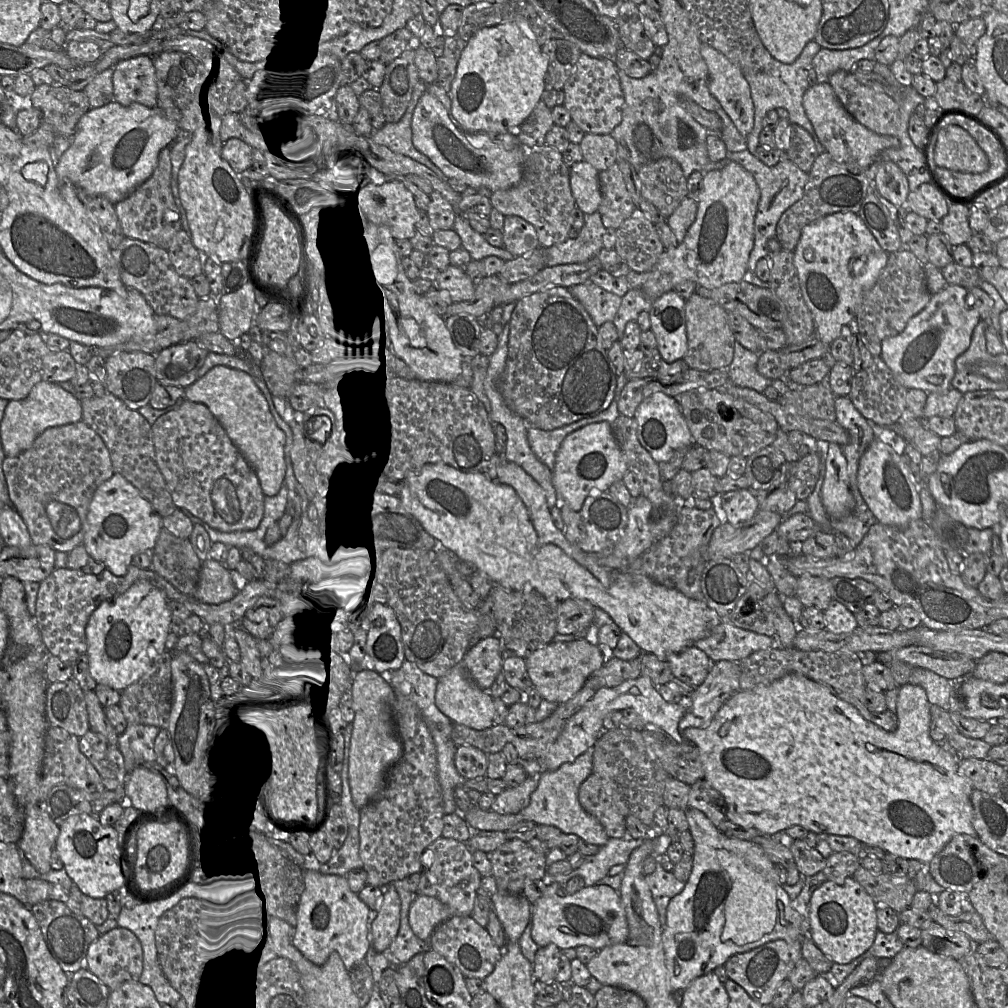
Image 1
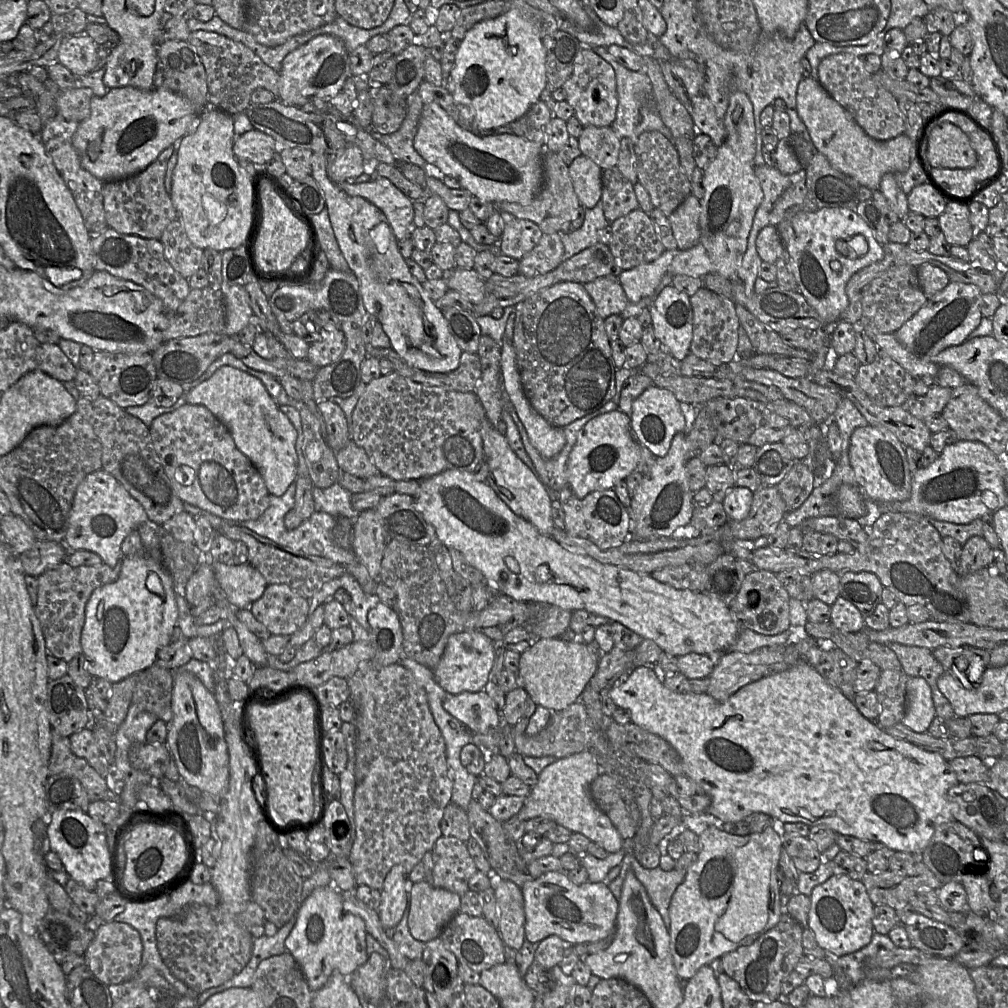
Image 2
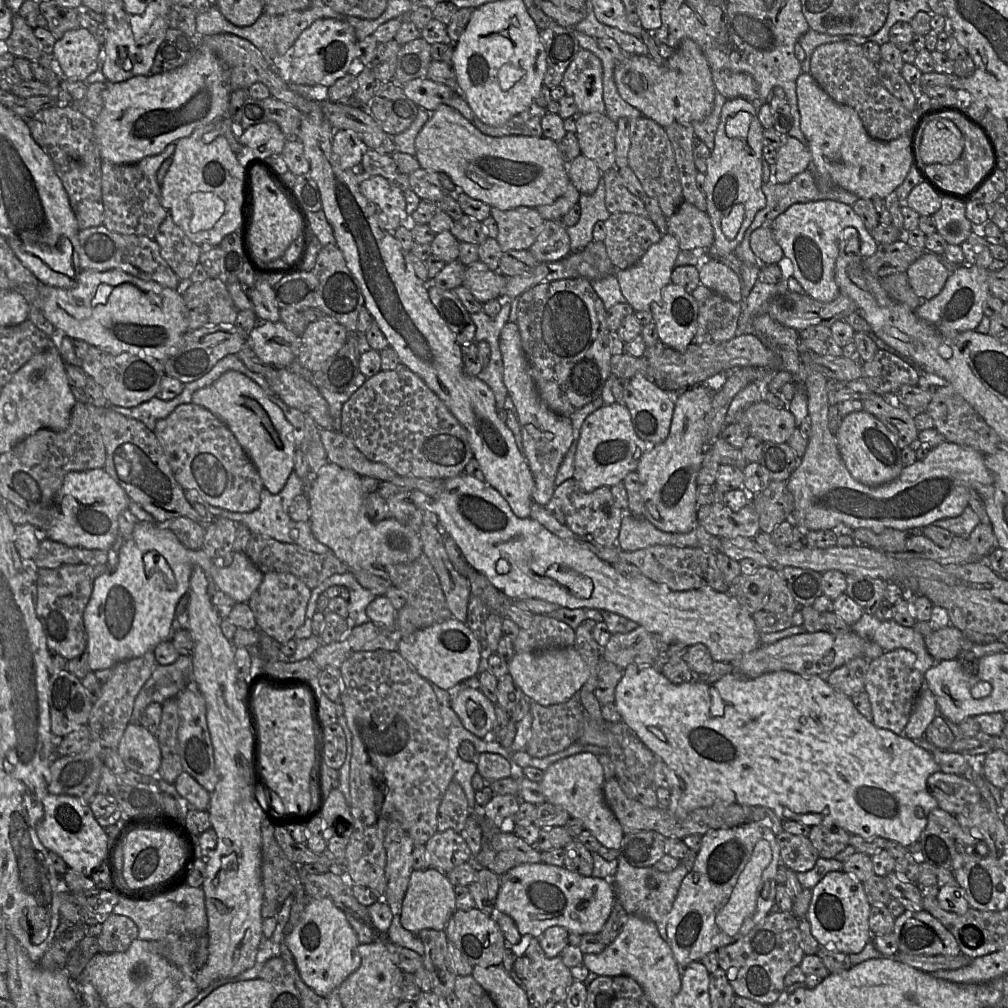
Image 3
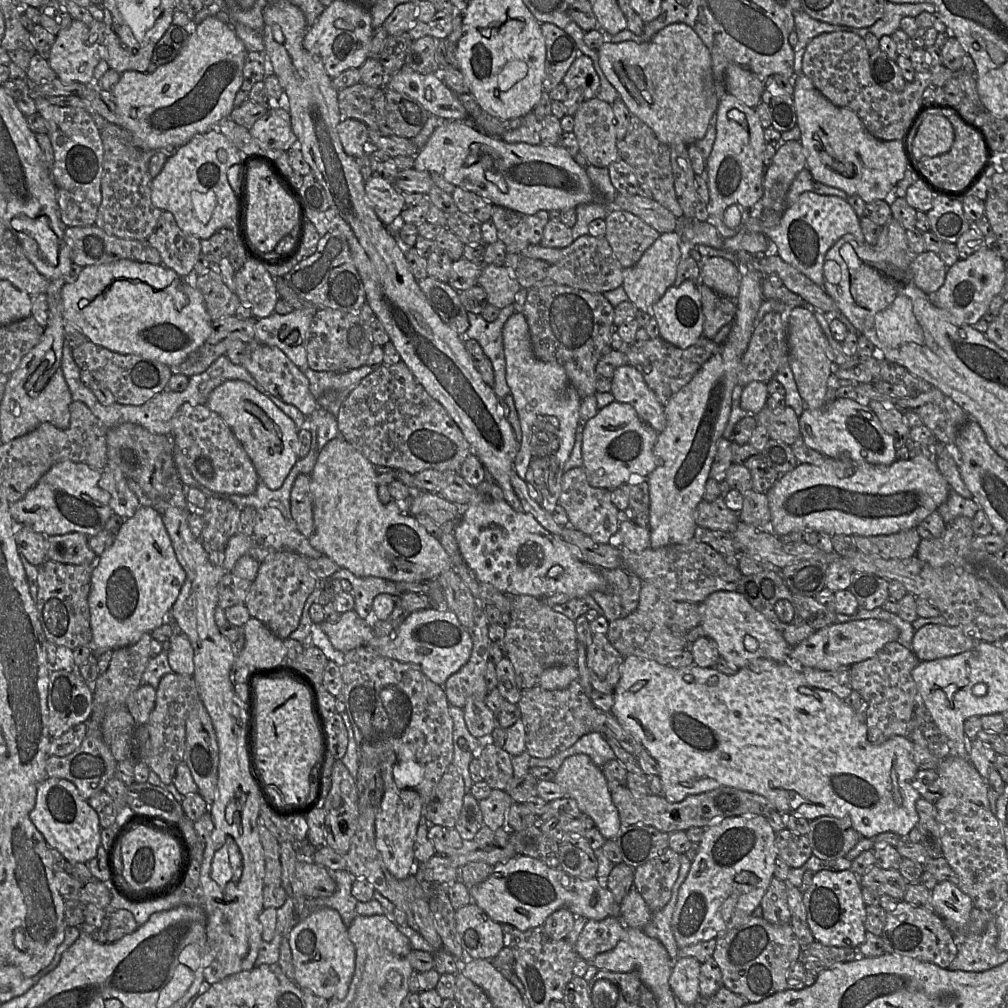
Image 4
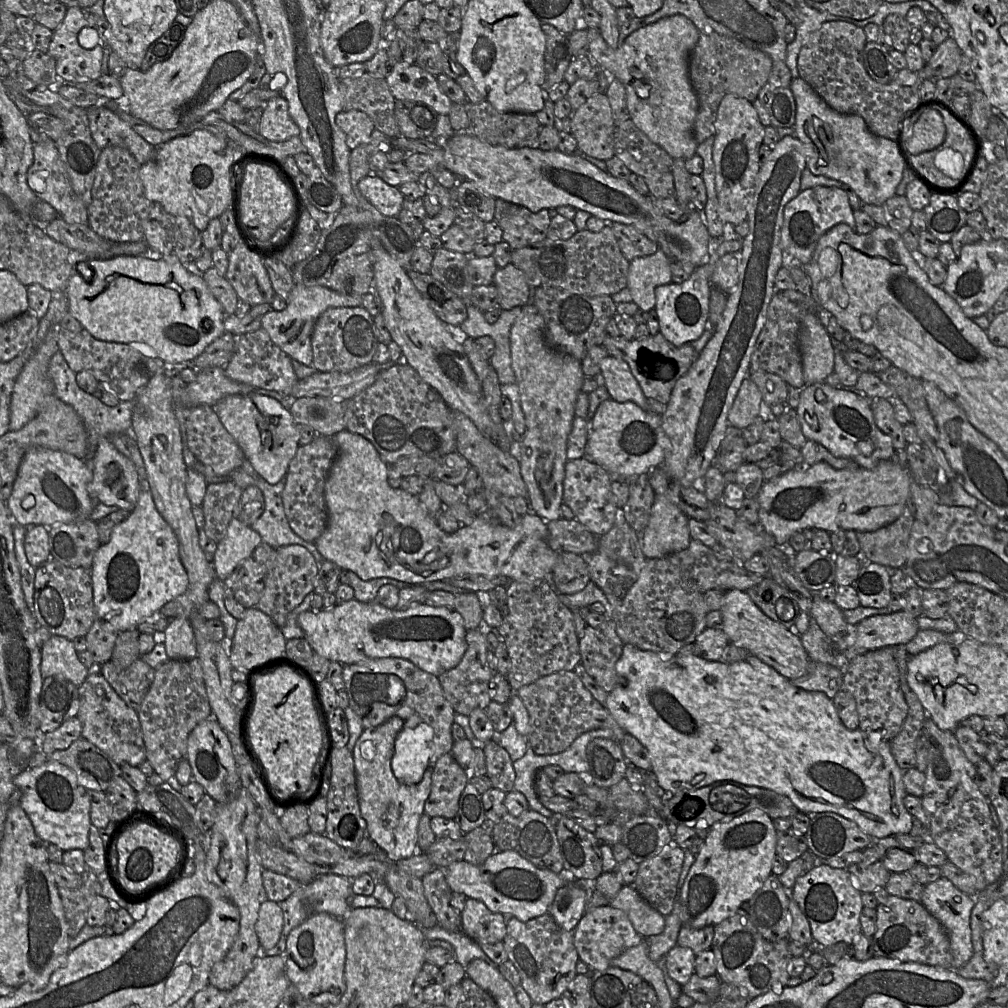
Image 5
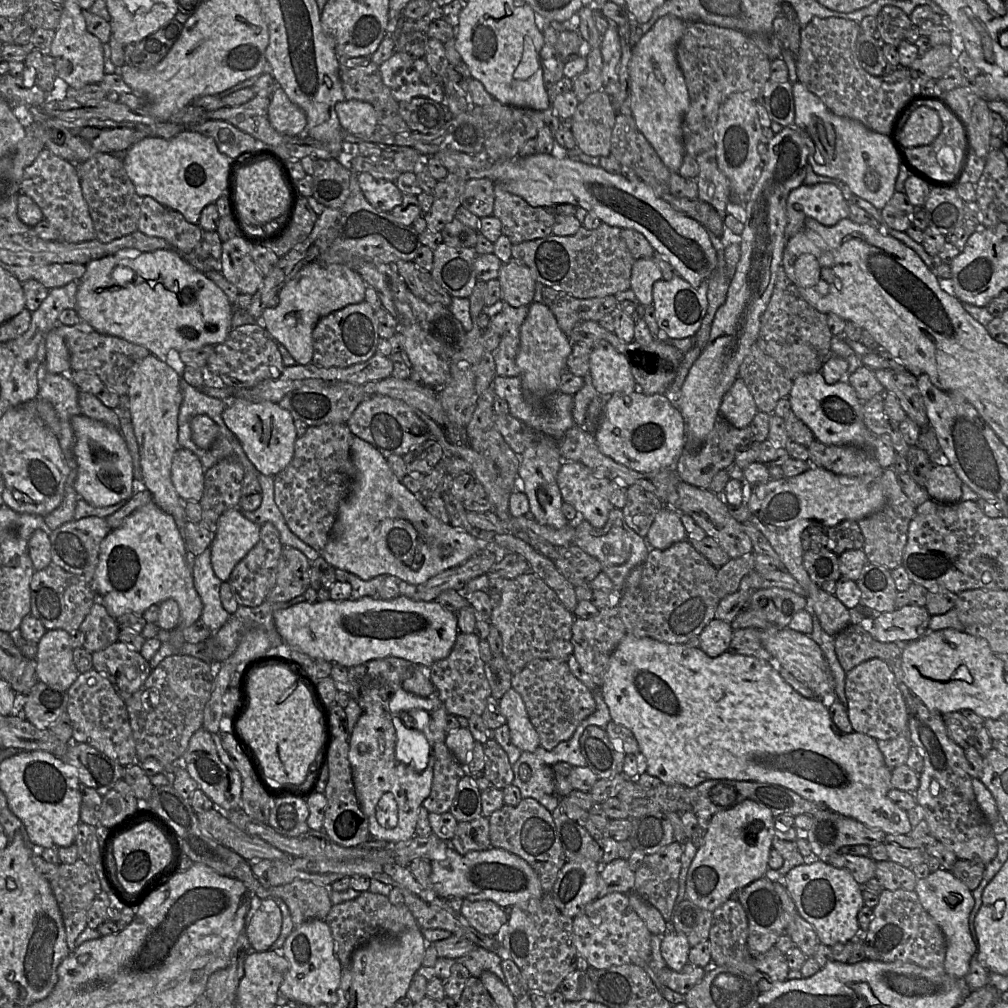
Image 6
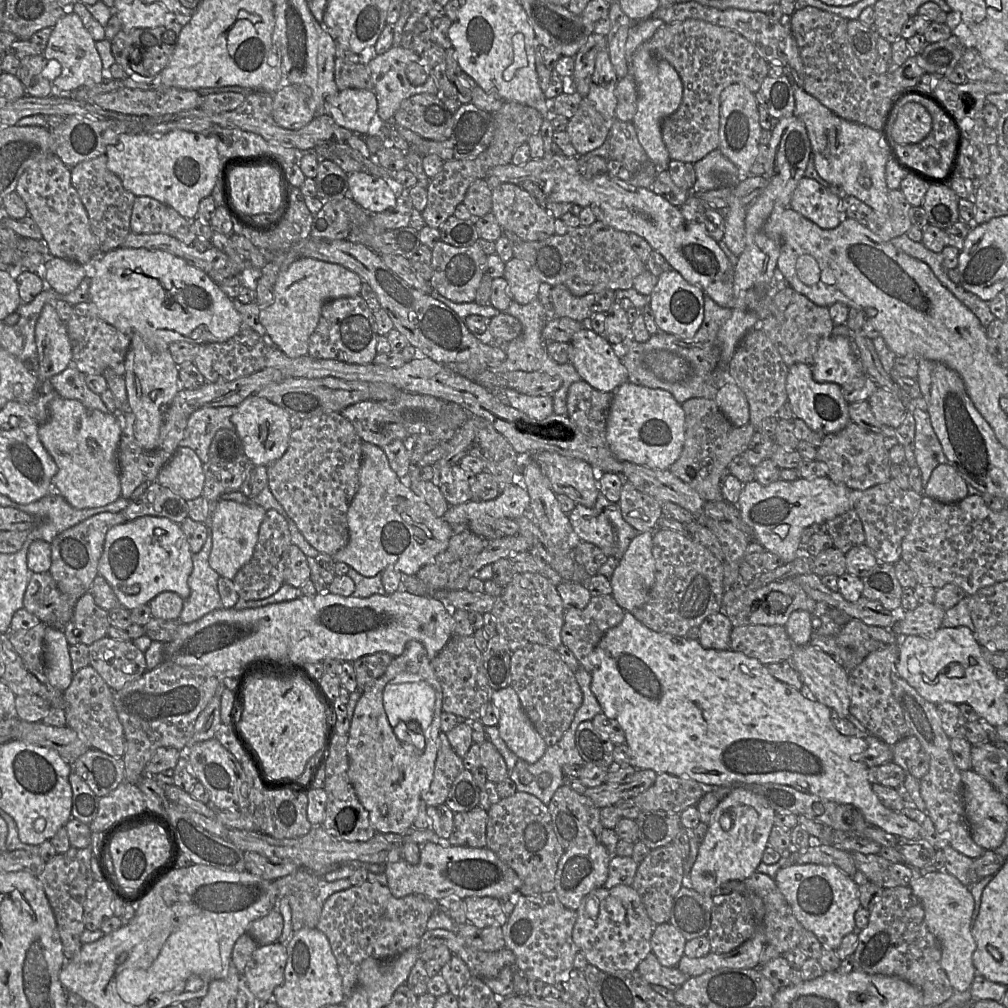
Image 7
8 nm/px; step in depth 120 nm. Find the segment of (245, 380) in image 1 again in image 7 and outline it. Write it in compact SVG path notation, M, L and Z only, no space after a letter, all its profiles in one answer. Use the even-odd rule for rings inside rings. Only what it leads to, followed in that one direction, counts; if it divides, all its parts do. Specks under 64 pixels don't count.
M256 394L248 396L237 406L231 422L242 442L249 461L255 465L268 466L279 460L286 452L292 432L290 415L278 405Z

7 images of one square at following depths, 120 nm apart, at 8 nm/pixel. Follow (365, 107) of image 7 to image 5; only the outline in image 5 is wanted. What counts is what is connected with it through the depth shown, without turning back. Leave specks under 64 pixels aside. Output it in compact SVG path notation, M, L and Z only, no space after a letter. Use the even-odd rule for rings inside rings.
M343 110L336 115L336 123L347 137L350 149L368 143L375 130L371 118L359 110Z

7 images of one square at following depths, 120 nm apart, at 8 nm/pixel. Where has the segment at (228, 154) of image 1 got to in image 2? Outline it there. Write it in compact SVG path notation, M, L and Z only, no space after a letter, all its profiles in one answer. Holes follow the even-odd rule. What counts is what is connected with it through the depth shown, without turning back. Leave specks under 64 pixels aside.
M254 128L236 136L233 152L236 159L247 160L254 165L266 165L277 152L277 143L271 136Z

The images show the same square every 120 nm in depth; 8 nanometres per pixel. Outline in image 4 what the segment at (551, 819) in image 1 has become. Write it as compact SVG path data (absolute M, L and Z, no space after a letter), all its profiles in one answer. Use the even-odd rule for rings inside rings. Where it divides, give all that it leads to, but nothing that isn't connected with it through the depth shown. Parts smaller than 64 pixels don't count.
M576 754L568 757L555 772L553 781L562 788L566 797L577 802L582 813L592 818L595 827L606 840L614 840L617 837L621 826L618 810L612 801L607 779L601 768L595 765L588 755Z

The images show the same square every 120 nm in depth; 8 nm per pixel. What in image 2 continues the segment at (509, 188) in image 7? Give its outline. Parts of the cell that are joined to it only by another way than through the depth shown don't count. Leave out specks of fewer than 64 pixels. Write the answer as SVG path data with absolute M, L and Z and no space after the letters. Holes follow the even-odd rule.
M500 212L500 215L504 230L498 248L502 254L520 260L539 243L543 232L530 220L516 218L507 212Z

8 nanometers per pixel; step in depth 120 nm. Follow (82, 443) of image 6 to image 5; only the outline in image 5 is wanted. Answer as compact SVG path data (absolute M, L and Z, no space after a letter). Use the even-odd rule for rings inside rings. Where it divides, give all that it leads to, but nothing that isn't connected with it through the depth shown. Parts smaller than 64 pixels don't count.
M101 438L92 458L93 478L88 484L90 496L106 506L116 506L119 509L132 512L139 495L139 477L133 462L117 450L109 438Z

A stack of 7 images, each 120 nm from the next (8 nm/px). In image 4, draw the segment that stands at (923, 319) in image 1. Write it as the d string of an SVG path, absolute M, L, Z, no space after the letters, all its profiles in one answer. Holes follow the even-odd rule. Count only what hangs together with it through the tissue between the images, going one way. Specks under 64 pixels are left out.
M993 246L981 249L966 259L959 259L947 269L944 284L928 298L936 307L947 311L957 323L975 325L988 310L992 299L1000 295L1006 278L1005 260Z

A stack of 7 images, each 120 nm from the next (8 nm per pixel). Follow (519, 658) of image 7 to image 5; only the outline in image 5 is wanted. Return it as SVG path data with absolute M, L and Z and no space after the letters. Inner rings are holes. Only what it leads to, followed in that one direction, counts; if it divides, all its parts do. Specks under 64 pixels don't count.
M559 671L540 677L518 689L529 714L528 746L537 755L552 755L565 751L581 734L594 729L611 730L614 740L621 741L627 733L605 706L593 698L573 671Z

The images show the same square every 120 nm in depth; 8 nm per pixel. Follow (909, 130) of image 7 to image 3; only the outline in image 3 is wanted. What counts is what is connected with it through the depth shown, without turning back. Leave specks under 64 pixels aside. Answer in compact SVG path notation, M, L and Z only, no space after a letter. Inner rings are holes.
M939 116L929 118L914 141L917 160L913 164L924 170L927 164L949 164L964 150L964 137L954 122Z

